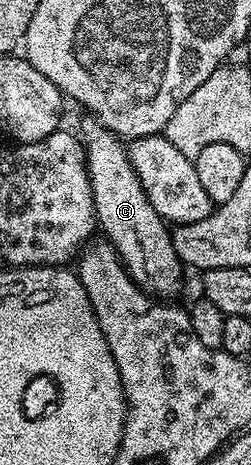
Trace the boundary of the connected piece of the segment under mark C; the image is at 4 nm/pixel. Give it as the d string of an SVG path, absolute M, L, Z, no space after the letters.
M86 120L80 129L80 137L86 148L86 171L92 184L92 196L94 197L94 216L100 230L103 230L105 241L111 242L114 251L118 253L118 259L124 264L128 276L135 282L145 294L157 296L162 300L173 299L173 294L182 290L182 270L184 263L176 256L174 247L174 235L171 227L162 221L162 218L152 208L144 188L140 184L140 176L130 163L130 151L127 143L110 130L105 130L96 120Z

